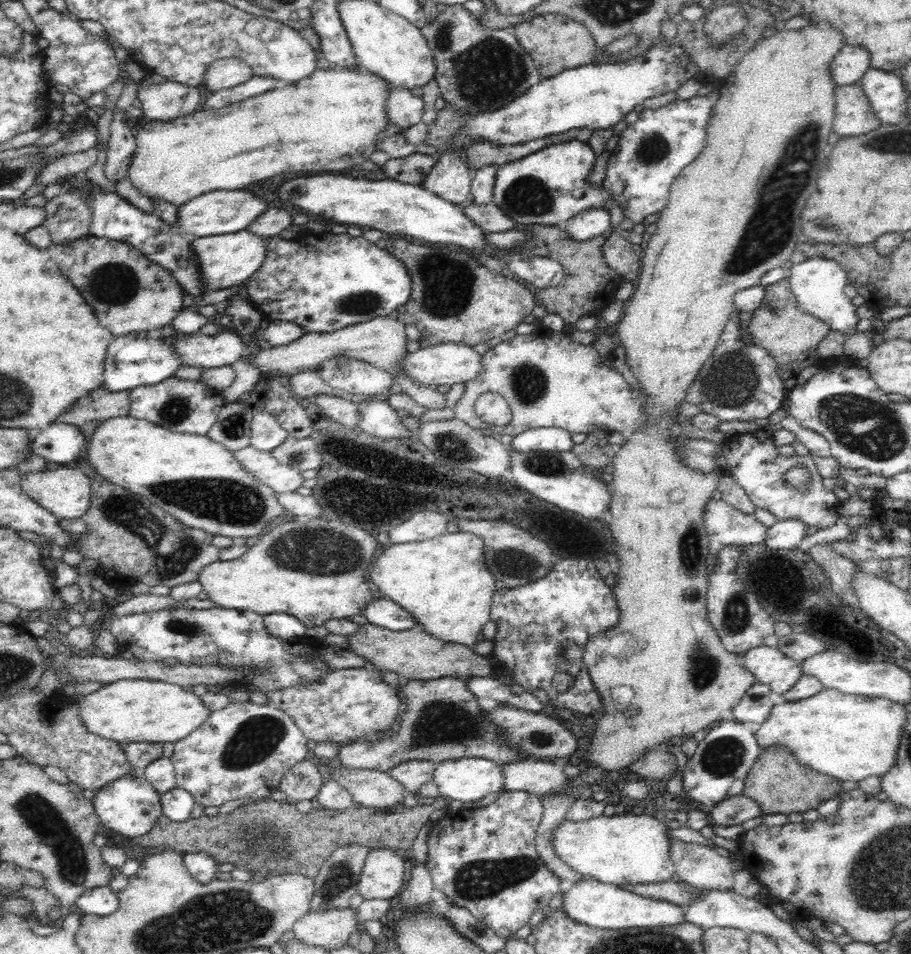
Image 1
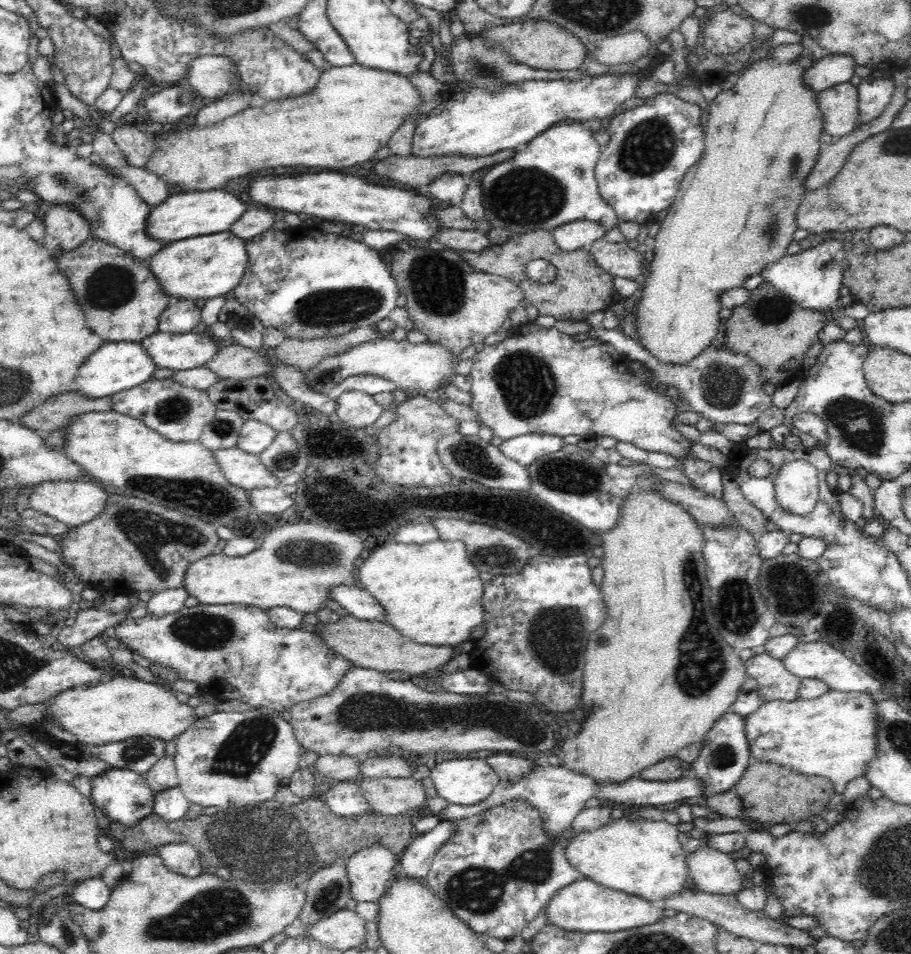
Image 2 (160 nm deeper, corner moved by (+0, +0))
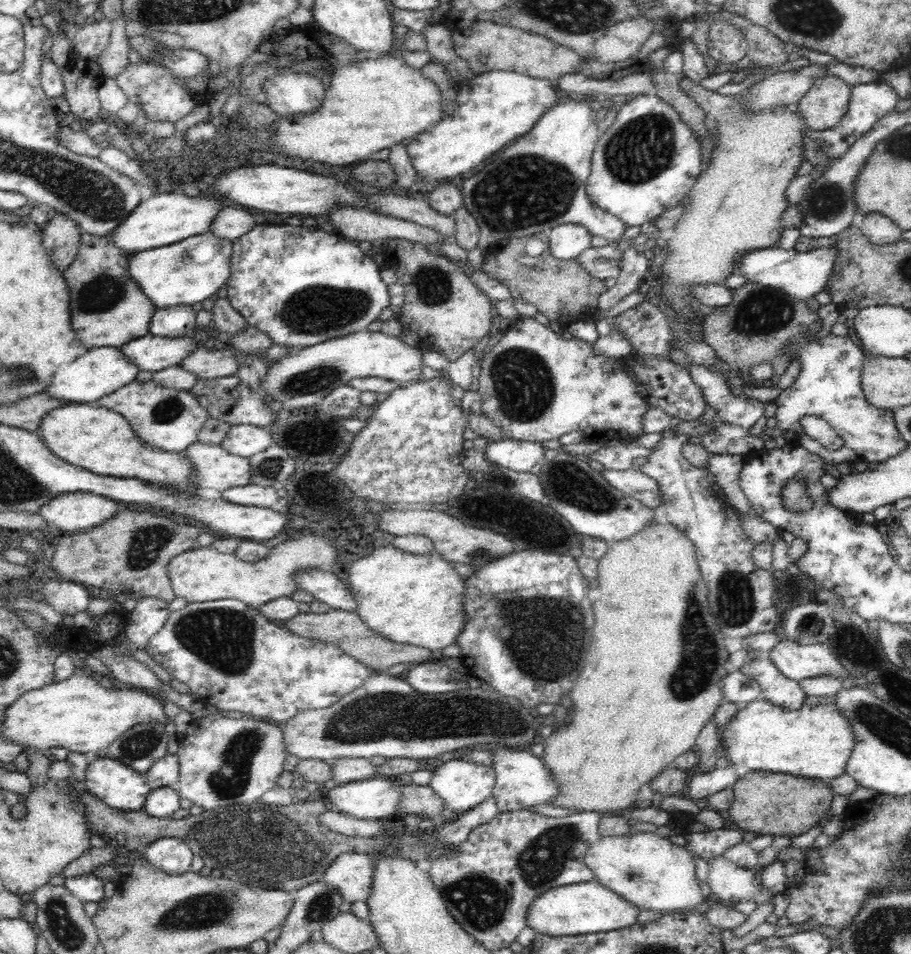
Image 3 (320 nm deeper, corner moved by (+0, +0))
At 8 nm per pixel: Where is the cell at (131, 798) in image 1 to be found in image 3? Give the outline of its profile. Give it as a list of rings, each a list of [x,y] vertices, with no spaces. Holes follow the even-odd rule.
[[[96,757],[85,771],[81,786],[98,799],[108,803],[113,809],[124,811],[139,811],[152,788],[147,783],[147,773],[134,770],[126,764],[110,757]]]

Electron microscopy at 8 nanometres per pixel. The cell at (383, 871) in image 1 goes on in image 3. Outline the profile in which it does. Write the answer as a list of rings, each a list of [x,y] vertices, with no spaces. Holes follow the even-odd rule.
[[[347,852],[340,854],[324,871],[322,880],[336,888],[346,902],[364,902],[371,893],[373,854]]]

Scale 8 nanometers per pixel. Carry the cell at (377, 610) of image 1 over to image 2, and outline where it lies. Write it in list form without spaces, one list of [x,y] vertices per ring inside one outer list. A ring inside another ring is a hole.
[[[334,586],[330,588],[330,597],[349,615],[360,620],[383,621],[385,619],[384,607],[366,590],[357,586]]]

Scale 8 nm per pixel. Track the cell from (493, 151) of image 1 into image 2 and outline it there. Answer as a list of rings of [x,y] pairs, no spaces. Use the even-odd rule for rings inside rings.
[[[504,150],[500,154],[488,156],[488,158],[472,158],[471,156],[432,156],[422,158],[412,154],[398,158],[390,156],[384,160],[376,162],[374,172],[378,176],[386,176],[390,180],[402,182],[408,188],[425,189],[434,178],[446,174],[446,172],[456,172],[458,174],[473,174],[476,170],[488,166],[492,168],[494,164],[500,164],[508,160],[514,152]]]

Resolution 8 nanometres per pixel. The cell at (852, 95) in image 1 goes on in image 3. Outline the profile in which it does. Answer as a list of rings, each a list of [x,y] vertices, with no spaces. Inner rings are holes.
[[[824,75],[798,102],[798,113],[808,129],[826,130],[836,126],[850,104],[851,88],[836,75]]]

